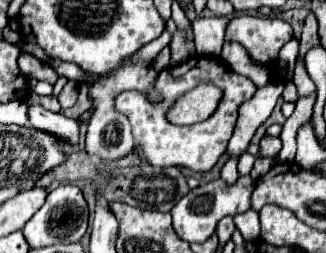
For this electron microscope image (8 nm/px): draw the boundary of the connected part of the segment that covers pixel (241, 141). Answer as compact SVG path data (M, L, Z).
M277 82L277 86L259 88L255 92L255 96L239 108L239 120L237 120L233 138L229 140L227 146L229 160L221 168L221 180L225 184L231 186L239 178L237 169L239 156L247 152L247 146L249 146L255 130L269 118L281 92L283 92L283 82Z

